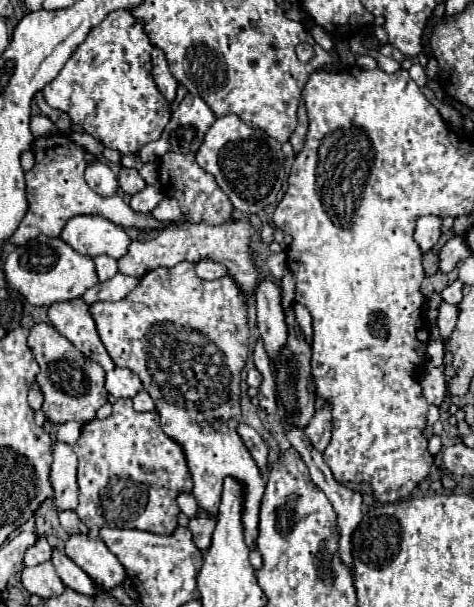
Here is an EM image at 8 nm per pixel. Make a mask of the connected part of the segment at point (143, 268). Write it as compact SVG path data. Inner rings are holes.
M227 221L223 225L205 225L205 223L171 223L159 235L151 241L131 241L127 255L123 259L117 259L117 267L125 275L141 277L157 267L175 267L181 261L193 261L199 259L211 259L217 263L223 263L229 269L229 275L241 285L241 291L245 295L253 293L259 281L259 271L253 265L251 251L249 251L249 237L253 229L247 221Z

